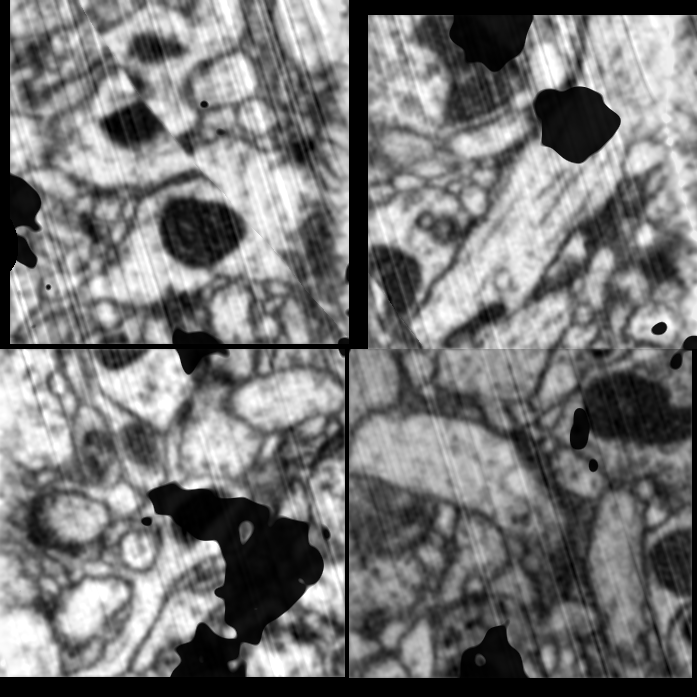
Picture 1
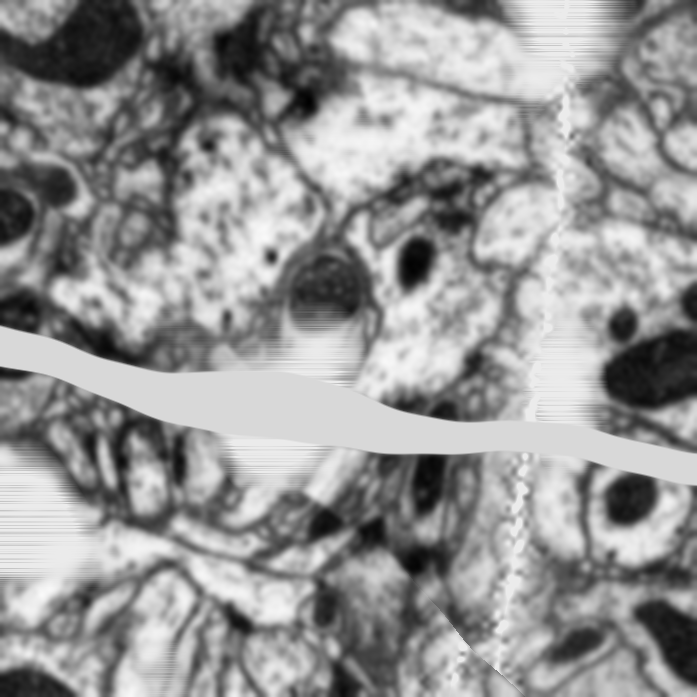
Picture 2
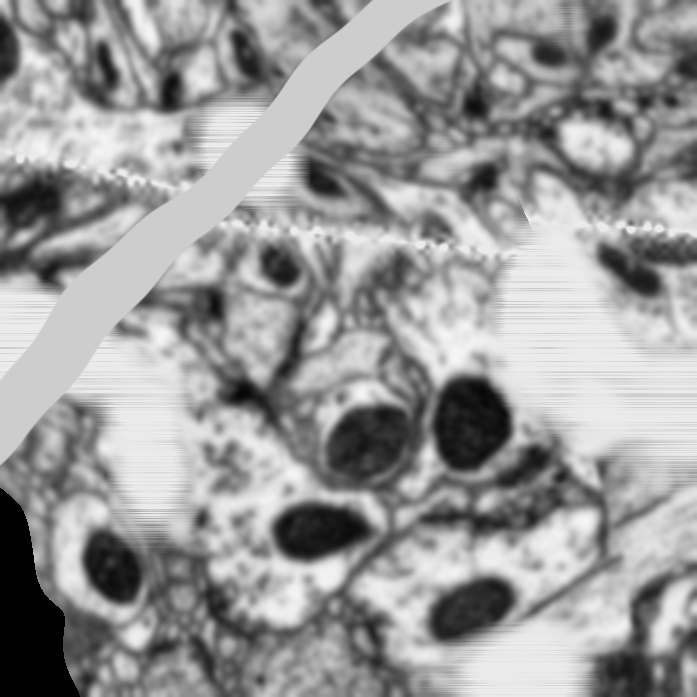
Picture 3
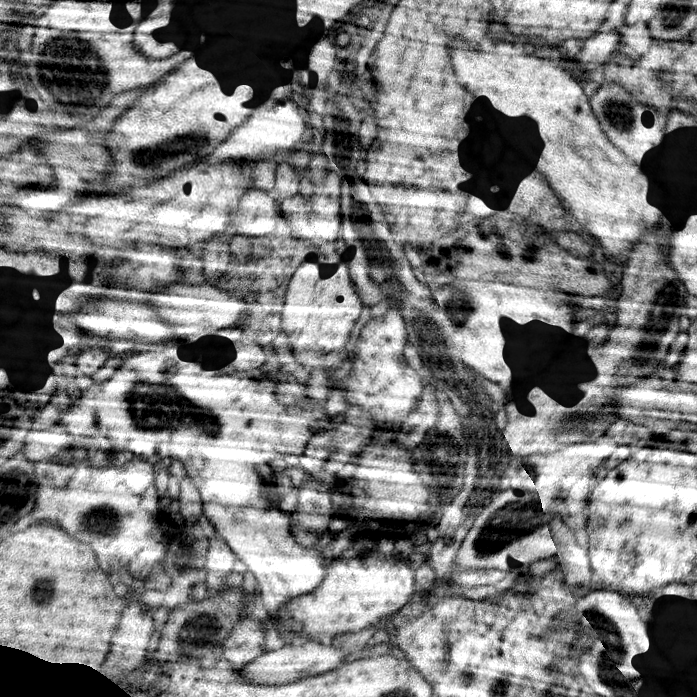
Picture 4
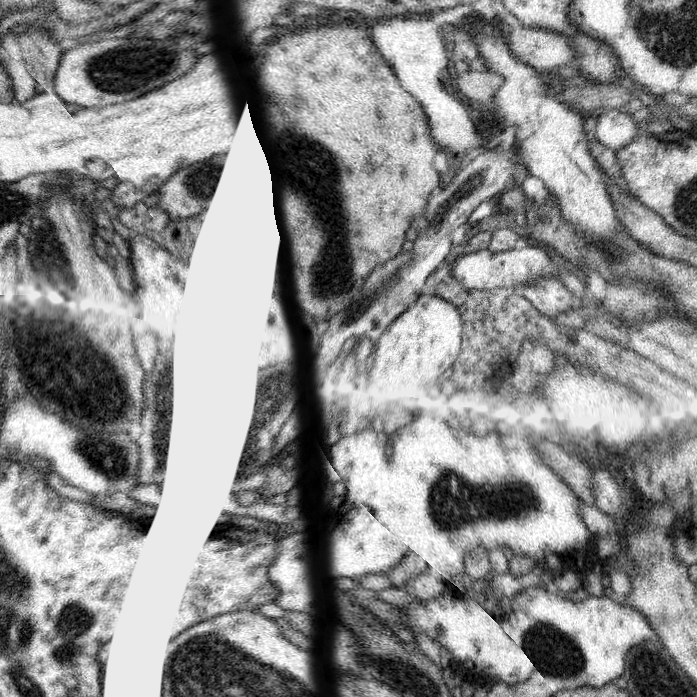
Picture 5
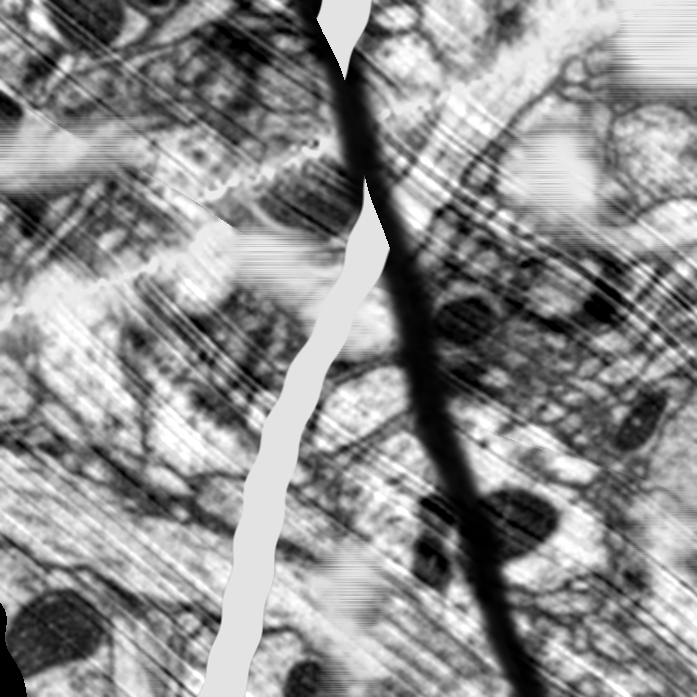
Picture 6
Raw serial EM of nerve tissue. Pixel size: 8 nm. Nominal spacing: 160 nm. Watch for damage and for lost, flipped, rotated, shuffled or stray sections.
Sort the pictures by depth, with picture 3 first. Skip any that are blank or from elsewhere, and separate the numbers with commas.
3, 2, 6, 1, 4, 5

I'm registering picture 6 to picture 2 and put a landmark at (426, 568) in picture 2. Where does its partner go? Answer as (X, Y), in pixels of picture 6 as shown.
(540, 314)

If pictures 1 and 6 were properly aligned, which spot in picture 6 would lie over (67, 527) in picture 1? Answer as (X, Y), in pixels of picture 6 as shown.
(450, 245)

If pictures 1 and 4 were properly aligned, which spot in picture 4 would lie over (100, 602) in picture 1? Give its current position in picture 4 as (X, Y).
(391, 578)

